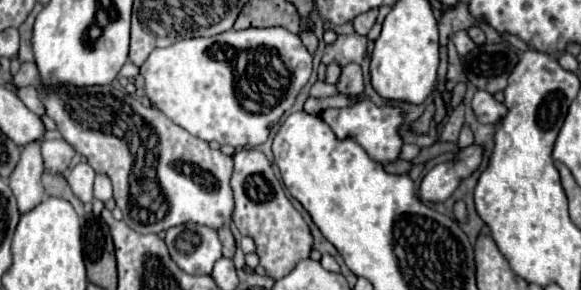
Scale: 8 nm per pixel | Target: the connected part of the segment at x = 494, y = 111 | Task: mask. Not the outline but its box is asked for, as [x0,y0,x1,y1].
[471,89,505,125]

